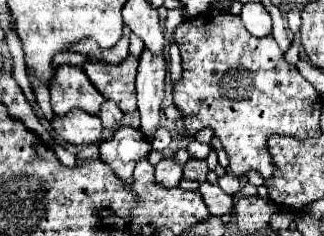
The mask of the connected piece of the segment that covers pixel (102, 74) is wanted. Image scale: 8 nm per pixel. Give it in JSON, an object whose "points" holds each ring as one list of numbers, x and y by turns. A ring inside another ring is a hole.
{"points":[[127,57,119,65,109,65,97,59,85,63,87,77,95,85,95,89,109,101,115,101,123,113,133,111,137,107,135,101,135,73,137,73,137,59]]}

